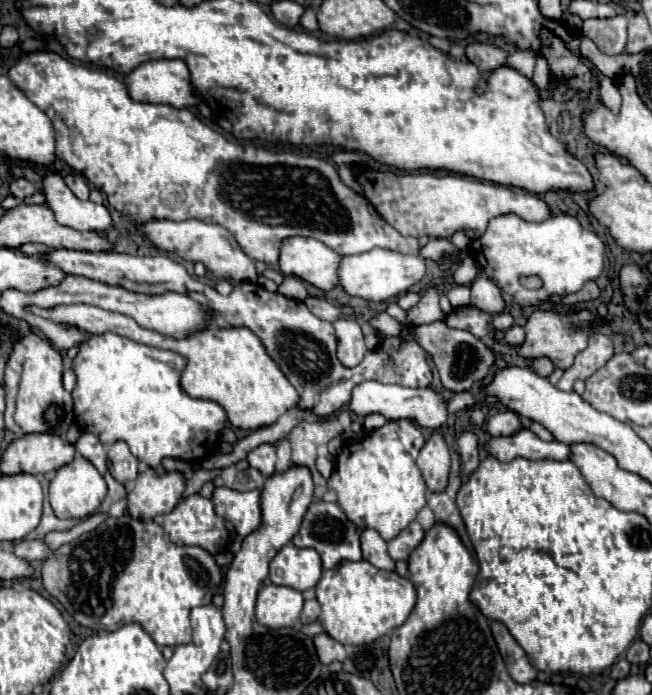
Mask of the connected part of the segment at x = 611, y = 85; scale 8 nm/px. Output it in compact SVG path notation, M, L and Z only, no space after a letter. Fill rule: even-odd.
M600 75L600 97L602 97L604 105L606 105L612 113L618 113L618 111L620 111L622 95L620 95L616 83L614 83L610 77Z

